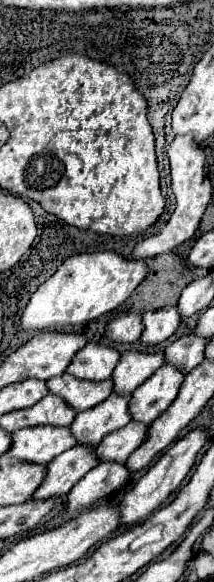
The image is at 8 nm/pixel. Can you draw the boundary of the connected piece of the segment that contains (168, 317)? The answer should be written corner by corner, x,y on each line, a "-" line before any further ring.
164,306
160,310
154,312
146,312
144,314
144,332
142,332
142,344
146,346
154,346
164,342
166,338
170,338
176,328
180,324
180,316
178,316
178,308
176,306

